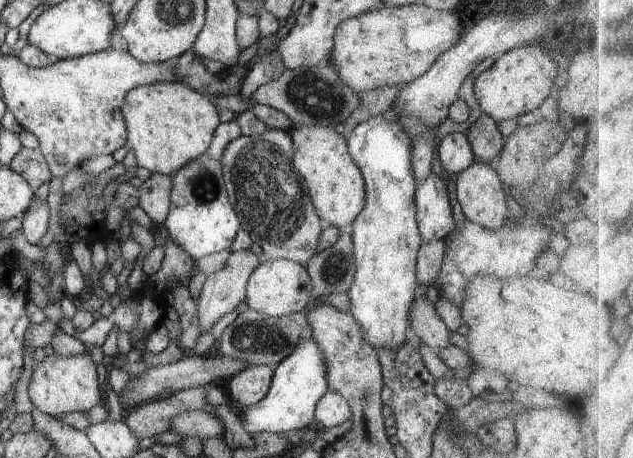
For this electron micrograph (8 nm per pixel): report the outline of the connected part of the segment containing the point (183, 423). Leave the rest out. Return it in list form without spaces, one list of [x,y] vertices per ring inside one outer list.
[[[189,410],[174,415],[170,423],[171,431],[183,438],[221,438],[223,439],[225,427],[221,426],[217,415],[205,410]]]

